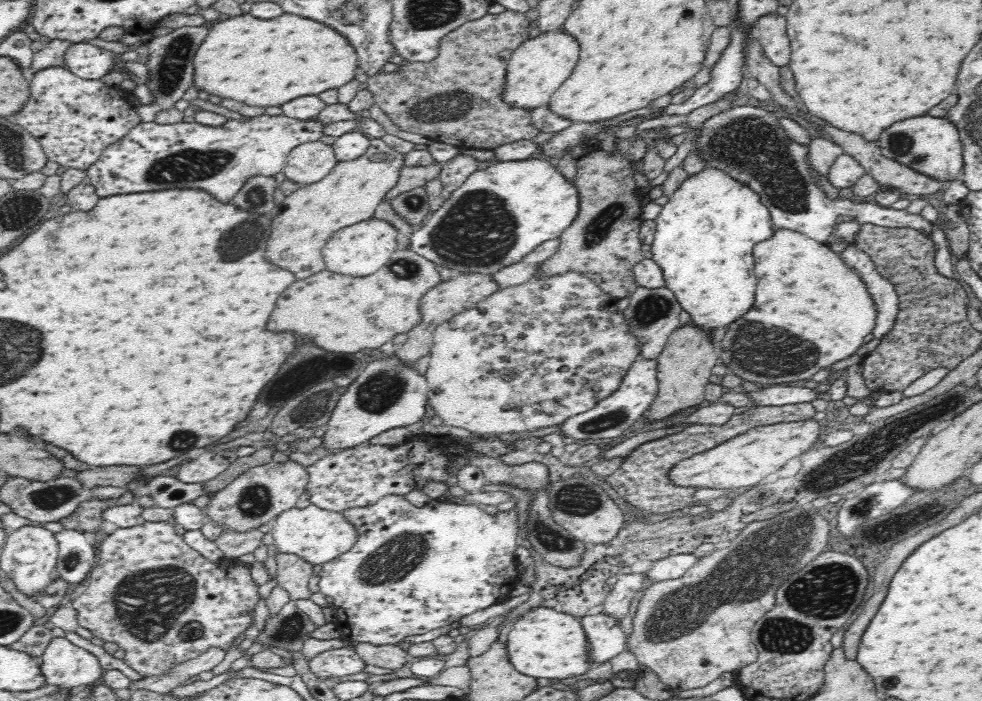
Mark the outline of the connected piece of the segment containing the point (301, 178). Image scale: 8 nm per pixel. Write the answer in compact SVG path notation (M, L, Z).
M321 141L306 142L293 148L285 160L286 179L302 185L323 180L336 166L333 147Z

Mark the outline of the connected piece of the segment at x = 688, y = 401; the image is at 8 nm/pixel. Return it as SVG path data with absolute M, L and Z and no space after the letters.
M695 324L678 327L670 334L664 350L657 356L658 394L648 408L646 419L651 423L666 420L682 410L698 406L705 400L710 370L719 358L711 330L700 330Z

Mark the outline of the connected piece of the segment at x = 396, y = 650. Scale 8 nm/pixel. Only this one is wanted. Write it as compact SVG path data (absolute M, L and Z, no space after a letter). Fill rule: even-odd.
M358 642L354 643L354 651L361 656L366 665L394 671L402 668L410 660L407 651L404 651L398 643L376 646L369 642Z

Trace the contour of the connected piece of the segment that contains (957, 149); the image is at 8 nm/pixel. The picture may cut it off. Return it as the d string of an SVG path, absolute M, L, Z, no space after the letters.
M918 116L896 122L888 128L888 132L880 134L877 140L881 153L900 164L909 166L932 179L949 184L960 180L963 172L963 146L959 130L952 121L937 116Z

